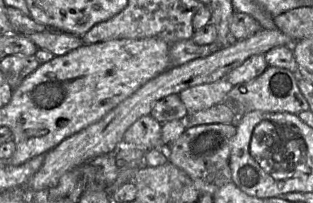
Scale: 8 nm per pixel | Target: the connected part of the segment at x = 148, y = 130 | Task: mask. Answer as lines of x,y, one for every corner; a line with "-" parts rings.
151,115
136,120
125,132
123,143
135,145
145,152
164,148
161,143
162,124

